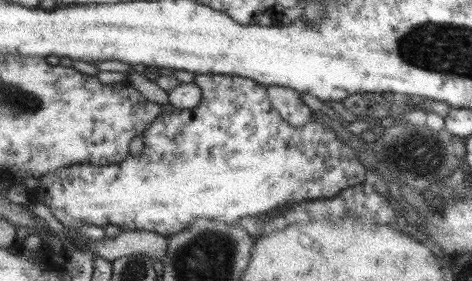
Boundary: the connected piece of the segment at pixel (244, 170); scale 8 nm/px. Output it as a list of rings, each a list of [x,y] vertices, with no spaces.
[[[196,74],[194,83],[201,88],[202,100],[196,108],[190,110],[174,109],[172,113],[163,113],[159,116],[143,134],[144,148],[140,156],[128,156],[122,163],[96,166],[92,164],[74,164],[60,168],[52,174],[38,178],[38,188],[30,191],[31,198],[43,202],[50,208],[54,217],[67,227],[75,231],[81,226],[94,225],[106,227],[109,224],[119,226],[123,231],[149,231],[155,234],[170,237],[188,229],[198,219],[220,220],[222,223],[235,224],[246,216],[258,216],[274,212],[280,206],[301,203],[302,201],[316,201],[322,197],[330,198],[340,194],[346,188],[362,184],[366,180],[366,169],[360,161],[359,152],[350,149],[344,141],[336,137],[336,133],[324,123],[318,123],[311,119],[308,124],[294,128],[290,126],[280,113],[271,106],[267,95],[267,88],[248,77],[231,74]]]

